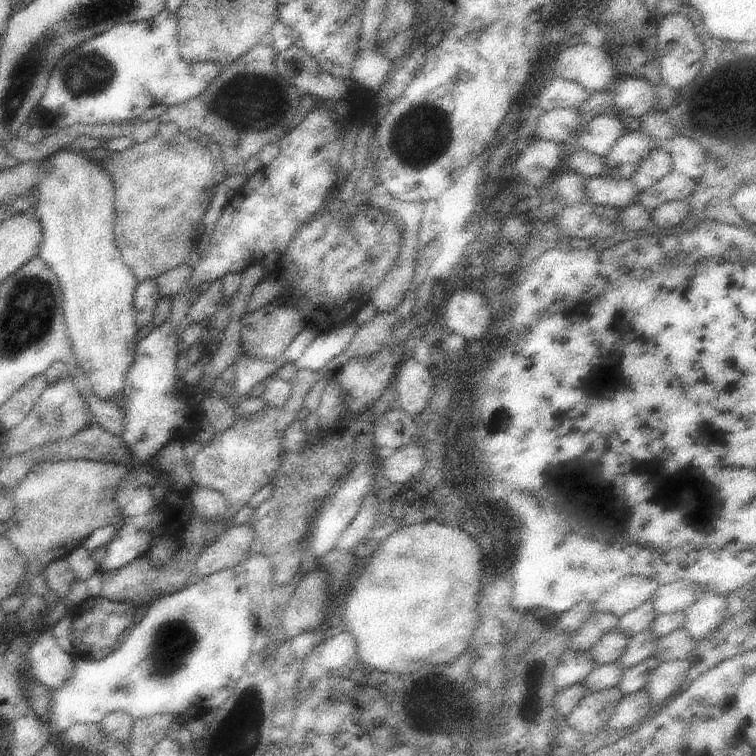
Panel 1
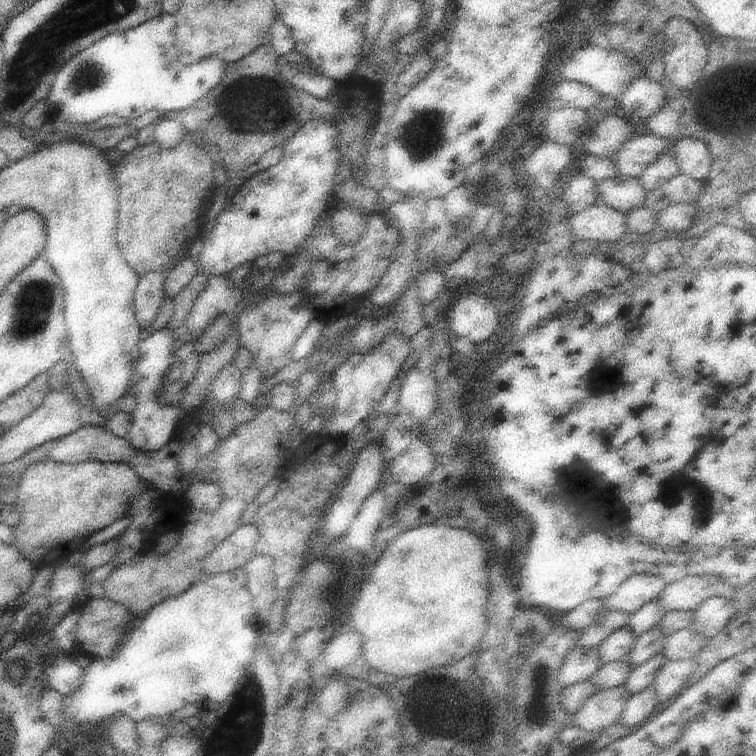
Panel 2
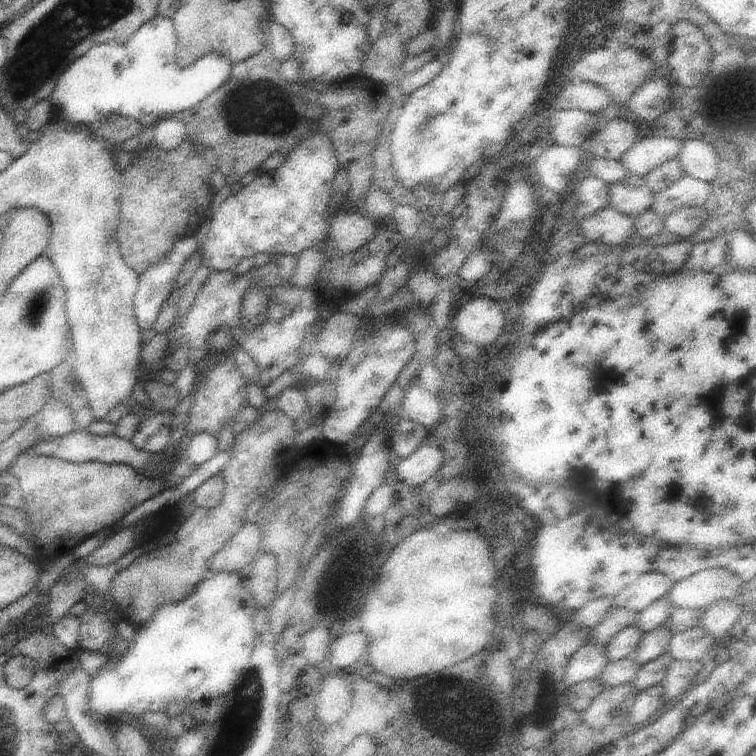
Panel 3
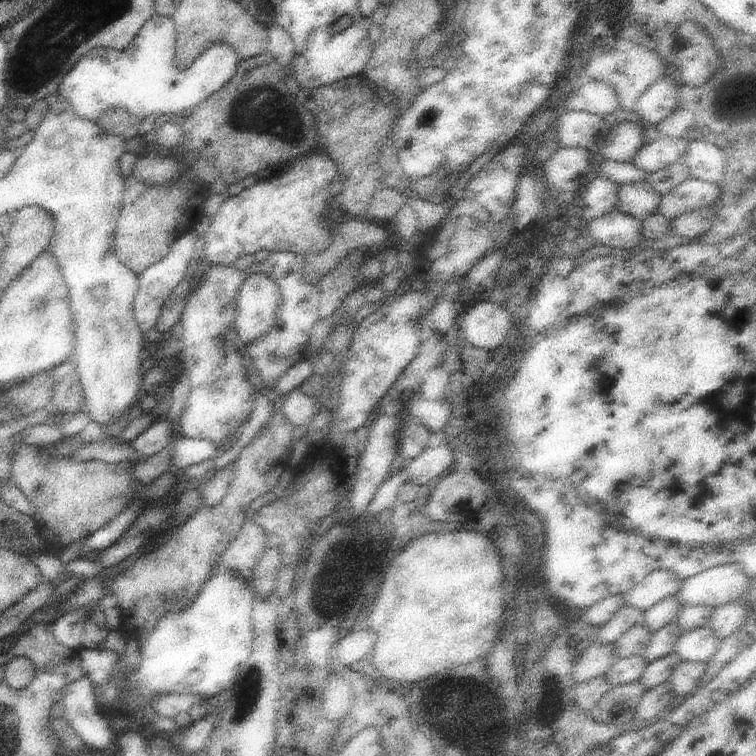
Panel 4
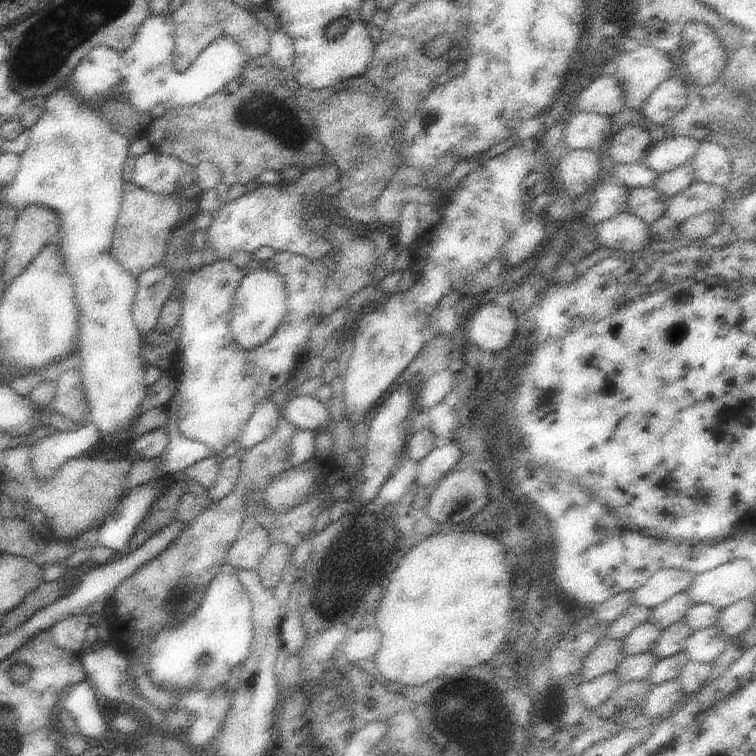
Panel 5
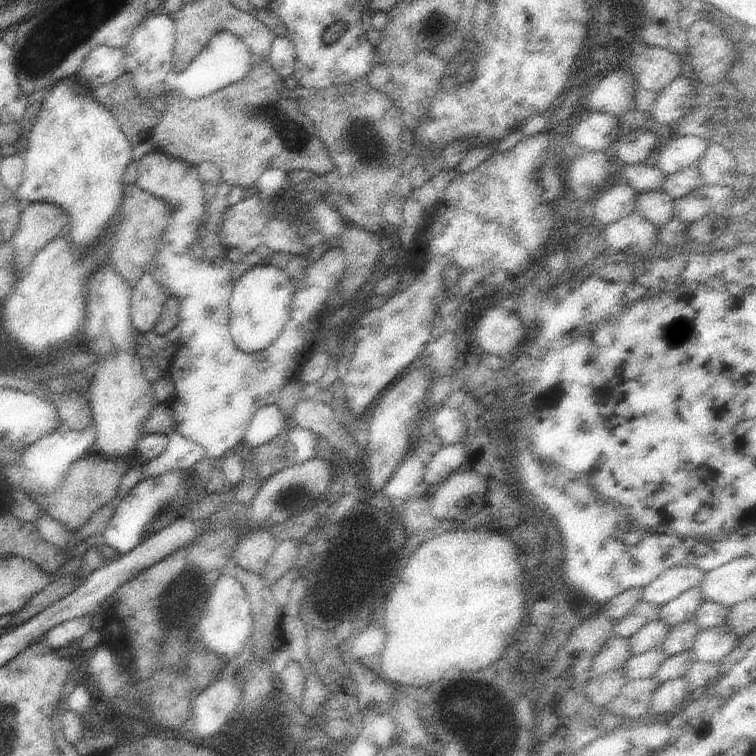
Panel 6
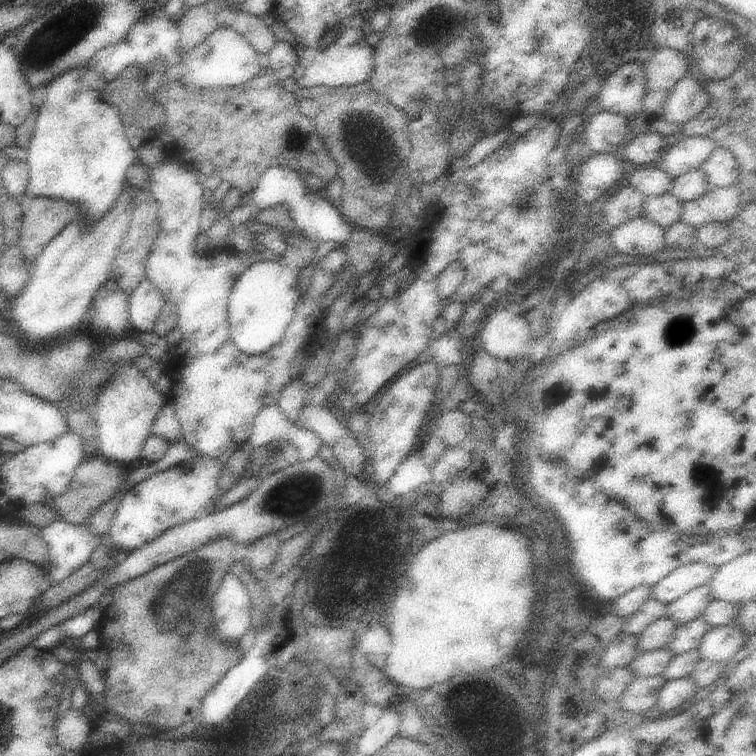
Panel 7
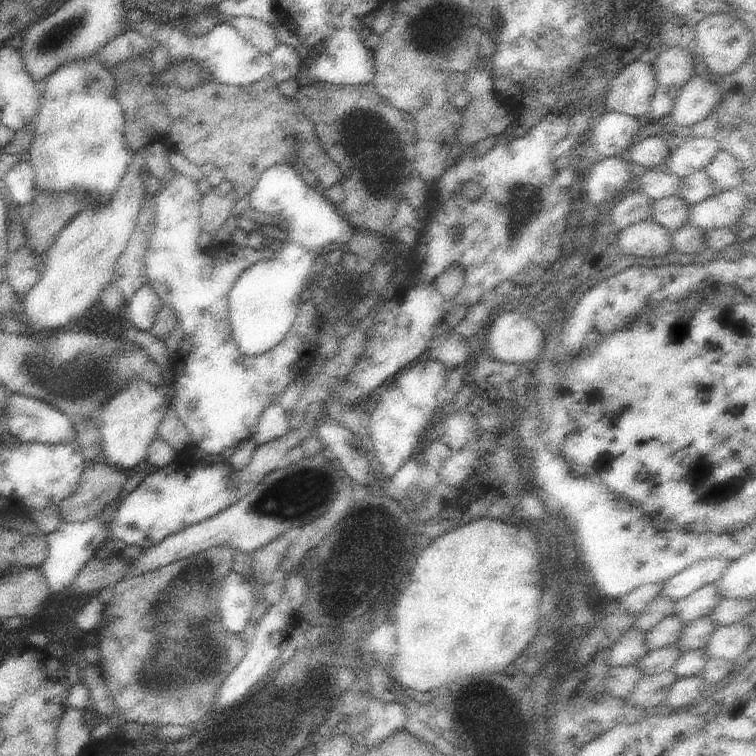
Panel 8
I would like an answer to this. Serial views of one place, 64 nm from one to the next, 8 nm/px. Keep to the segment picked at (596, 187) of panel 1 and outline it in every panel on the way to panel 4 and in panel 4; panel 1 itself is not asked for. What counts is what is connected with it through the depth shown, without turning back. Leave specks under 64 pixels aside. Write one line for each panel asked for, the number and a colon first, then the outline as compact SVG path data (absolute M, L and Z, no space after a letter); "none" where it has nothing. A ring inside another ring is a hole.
2: M623 176L621 180L603 180L597 182L599 184L599 192L601 192L601 202L623 212L629 214L637 208L645 206L645 198L647 198L647 190L641 184L641 180L637 178L627 178Z
3: M629 176L621 184L609 184L609 200L611 208L639 218L643 212L653 208L653 190L645 184L645 178Z
4: M649 182L641 184L627 184L627 186L619 186L619 210L625 214L635 216L637 220L645 222L651 216L659 214L659 204L661 204L661 194L653 190L653 186Z

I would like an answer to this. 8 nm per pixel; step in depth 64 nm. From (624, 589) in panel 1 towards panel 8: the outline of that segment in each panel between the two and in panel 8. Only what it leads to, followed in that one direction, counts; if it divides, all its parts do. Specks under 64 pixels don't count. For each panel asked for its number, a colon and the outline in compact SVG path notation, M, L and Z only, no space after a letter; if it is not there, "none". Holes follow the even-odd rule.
2: M645 574L631 576L619 586L617 592L613 592L609 598L603 600L605 610L635 614L637 610L641 610L643 604L659 600L665 588L667 582L661 576L645 576Z
3: M649 572L639 576L631 586L623 588L621 594L611 598L615 608L629 608L637 614L641 614L649 604L659 602L661 598L667 598L675 582L661 572Z
4: M655 570L641 584L635 584L631 590L623 594L625 606L635 606L647 612L651 606L659 604L661 600L677 596L683 582L685 578L681 578L679 574L673 574L669 570Z
5: M675 568L659 570L641 588L637 588L633 592L633 604L655 610L669 598L673 598L681 592L687 592L695 578L697 578L697 574L685 572L685 570L675 570Z
6: M679 566L669 568L663 576L653 580L643 588L643 602L651 602L655 606L665 606L667 602L675 600L683 592L691 588L699 588L707 572L695 566Z
7: M687 564L683 568L677 568L653 586L651 600L661 600L665 604L671 604L677 598L685 596L687 592L699 586L707 586L715 576L717 568L719 566L709 566L709 564Z
8: M713 558L713 560L701 560L693 566L689 566L687 570L671 576L665 584L663 584L663 598L673 598L673 602L693 594L695 590L709 586L709 584L717 584L723 576L723 572L733 564L733 560L729 558Z

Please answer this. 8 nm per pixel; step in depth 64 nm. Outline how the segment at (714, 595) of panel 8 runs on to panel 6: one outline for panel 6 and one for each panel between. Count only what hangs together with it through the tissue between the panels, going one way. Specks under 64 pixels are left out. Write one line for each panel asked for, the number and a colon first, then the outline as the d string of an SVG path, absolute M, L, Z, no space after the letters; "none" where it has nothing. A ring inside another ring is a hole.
6: M691 588L687 592L683 592L681 596L677 596L675 600L667 602L661 608L659 620L667 622L671 628L685 622L685 620L693 620L697 610L705 604L705 598L701 596L701 588Z
7: M699 586L691 592L687 592L685 596L677 598L675 602L669 604L669 616L677 626L681 624L689 624L695 618L703 616L703 612L707 610L707 606L713 602L713 592L709 590L709 586Z

